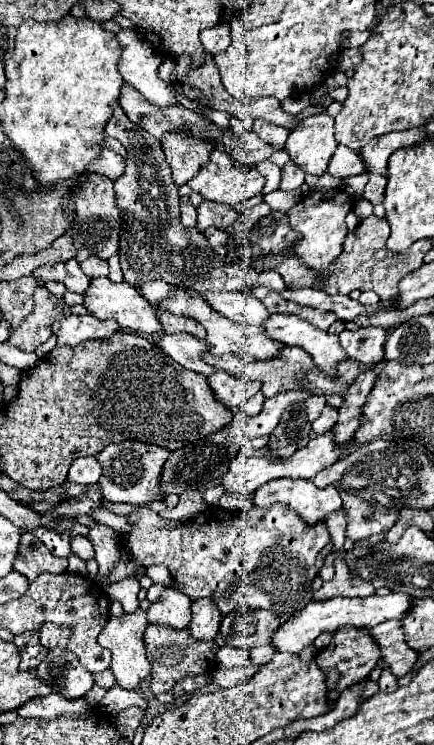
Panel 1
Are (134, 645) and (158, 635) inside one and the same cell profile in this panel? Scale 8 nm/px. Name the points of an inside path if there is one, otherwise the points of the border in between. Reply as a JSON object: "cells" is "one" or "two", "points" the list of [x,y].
{"cells":"two","points":[[149,624],[149,626],[146,628],[146,631],[144,632],[143,637],[147,657],[152,667],[152,674],[150,674],[149,678]]}

